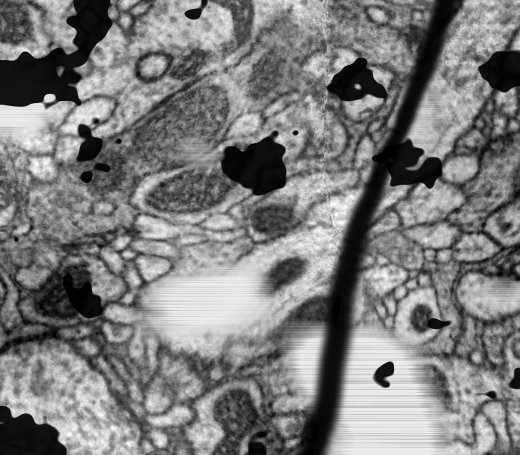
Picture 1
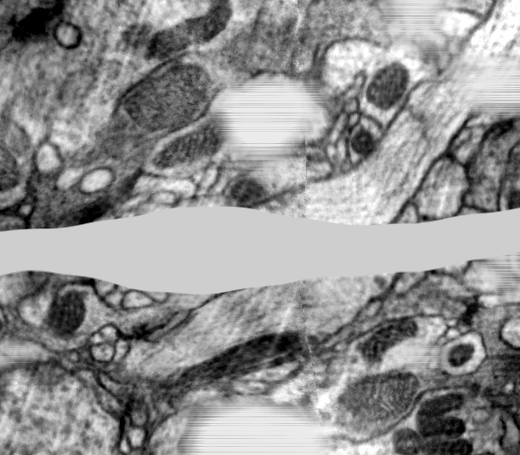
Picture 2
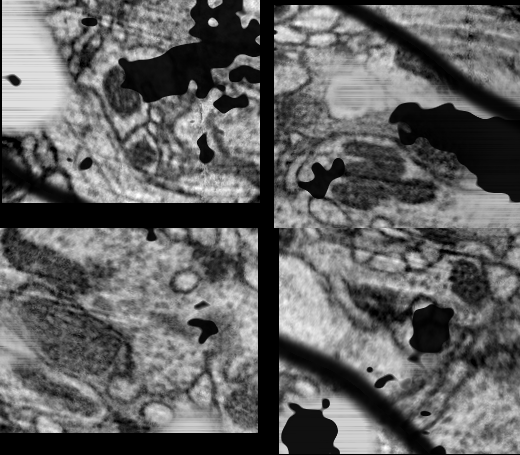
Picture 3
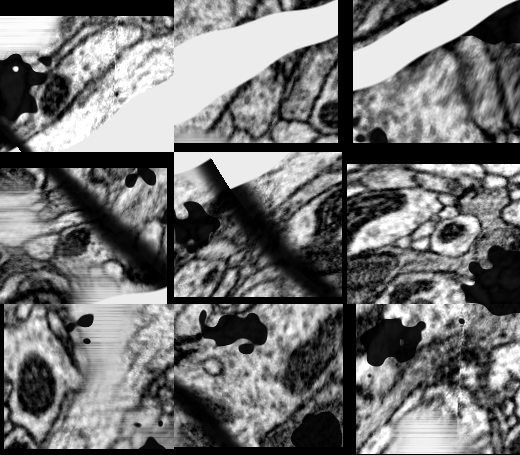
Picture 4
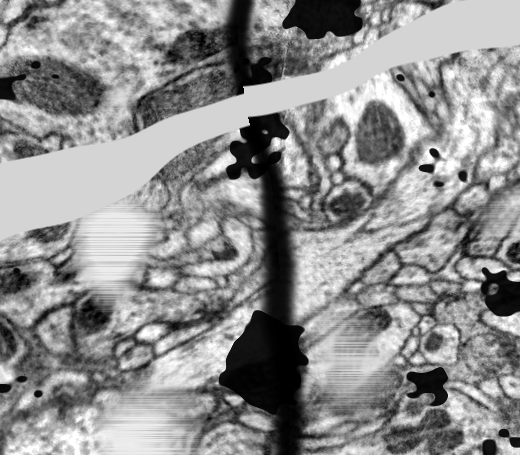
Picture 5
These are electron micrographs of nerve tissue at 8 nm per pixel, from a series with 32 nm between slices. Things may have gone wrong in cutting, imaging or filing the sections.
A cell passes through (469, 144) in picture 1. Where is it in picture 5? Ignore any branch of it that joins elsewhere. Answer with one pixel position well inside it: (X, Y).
(509, 155)

